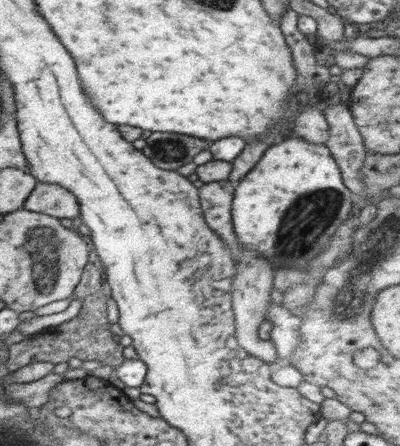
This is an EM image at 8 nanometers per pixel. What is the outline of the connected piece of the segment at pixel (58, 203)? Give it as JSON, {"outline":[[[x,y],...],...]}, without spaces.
{"outline":[[[38,182],[35,189],[25,200],[23,207],[27,211],[43,213],[59,219],[77,221],[79,206],[77,198],[57,184],[43,184]]]}

